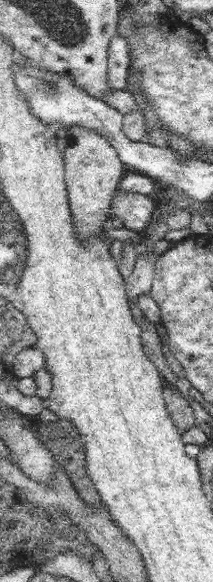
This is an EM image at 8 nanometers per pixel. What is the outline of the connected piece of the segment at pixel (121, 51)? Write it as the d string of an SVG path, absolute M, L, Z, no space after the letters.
M118 34L114 36L107 49L108 84L113 90L125 89L129 72L130 58L127 41Z

